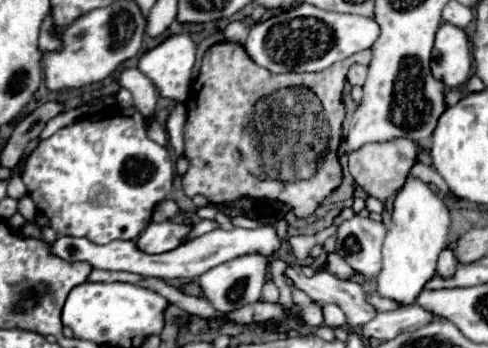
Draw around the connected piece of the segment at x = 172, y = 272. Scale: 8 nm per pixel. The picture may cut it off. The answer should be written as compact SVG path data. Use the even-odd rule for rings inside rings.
M261 225L257 229L231 229L231 231L211 231L207 235L201 235L169 253L161 253L161 255L147 255L141 253L137 249L137 245L133 241L111 241L109 245L95 245L85 237L59 237L53 243L51 253L59 255L65 261L87 261L91 263L95 269L109 269L109 271L131 271L131 273L139 273L143 277L159 277L165 281L171 279L195 279L201 277L205 271L237 259L241 255L249 255L249 253L259 253L265 257L271 257L275 251L281 249L281 239L275 231L273 225Z

